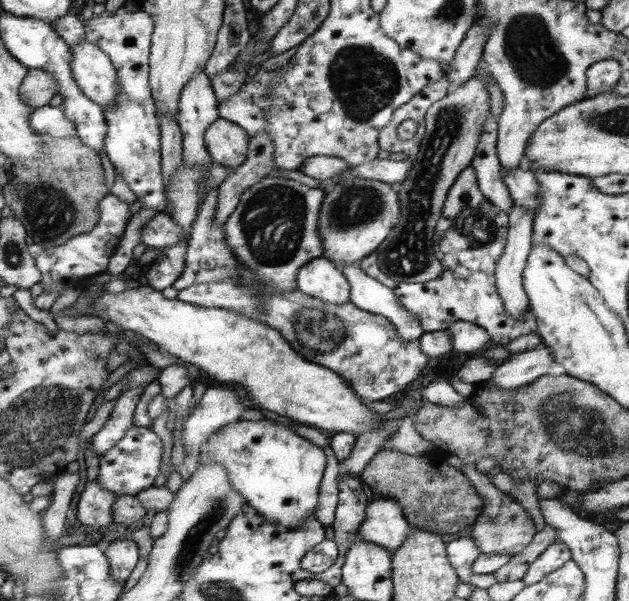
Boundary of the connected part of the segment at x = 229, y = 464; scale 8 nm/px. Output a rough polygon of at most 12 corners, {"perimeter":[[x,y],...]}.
{"perimeter":[[239,419],[208,436],[265,520],[315,516],[326,454],[283,424]]}

